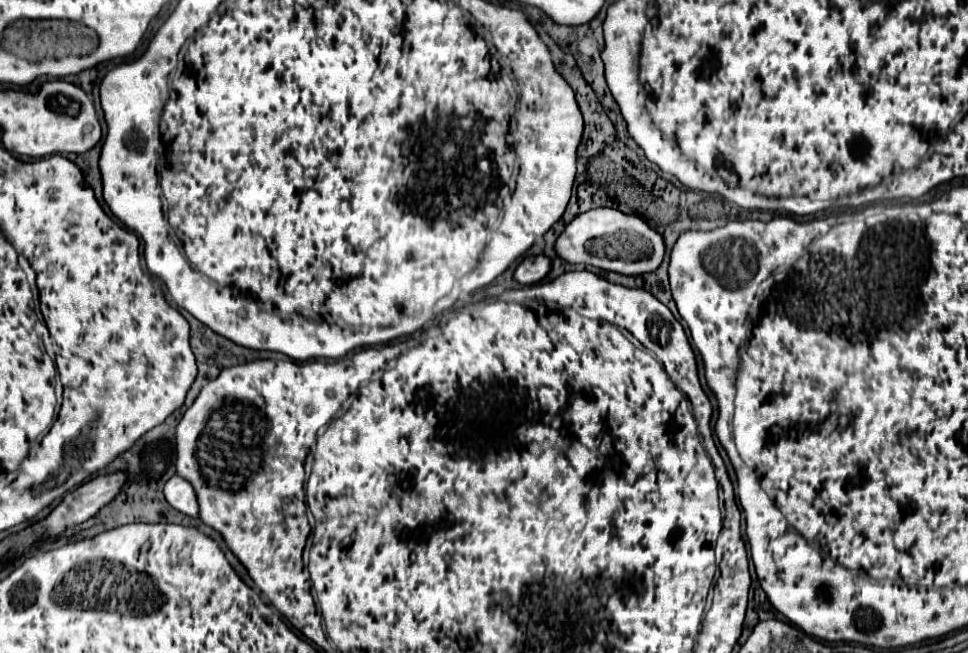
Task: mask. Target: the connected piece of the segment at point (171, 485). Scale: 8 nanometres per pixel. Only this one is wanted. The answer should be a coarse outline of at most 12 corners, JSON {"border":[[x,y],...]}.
{"border":[[173,476],[165,484],[167,502],[187,514],[199,516],[193,486]]}

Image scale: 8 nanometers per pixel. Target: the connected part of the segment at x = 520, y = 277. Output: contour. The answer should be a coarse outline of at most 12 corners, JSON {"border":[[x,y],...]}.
{"border":[[527,256],[515,270],[521,284],[537,284],[551,272],[551,258]]}

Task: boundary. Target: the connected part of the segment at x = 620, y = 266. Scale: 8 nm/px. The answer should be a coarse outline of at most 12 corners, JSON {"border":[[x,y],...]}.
{"border":[[615,208],[579,214],[557,254],[627,276],[655,272],[665,240]]}

